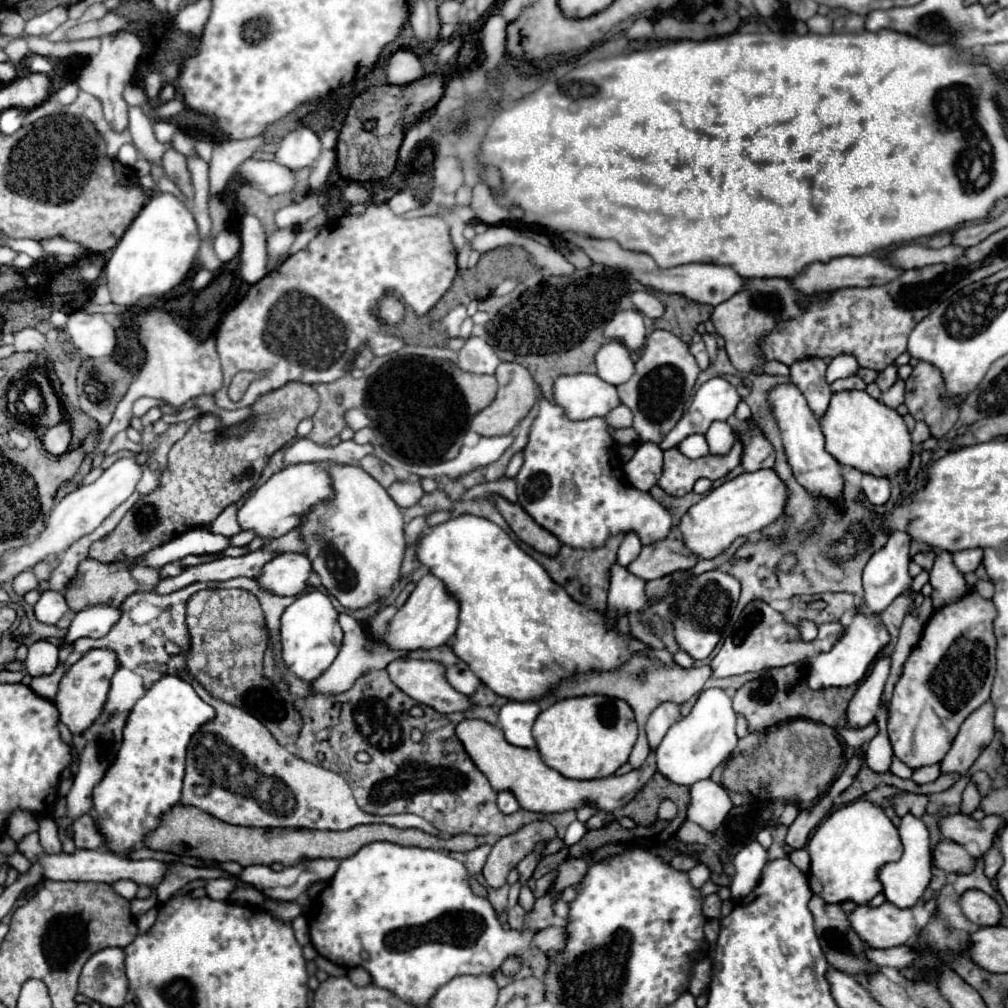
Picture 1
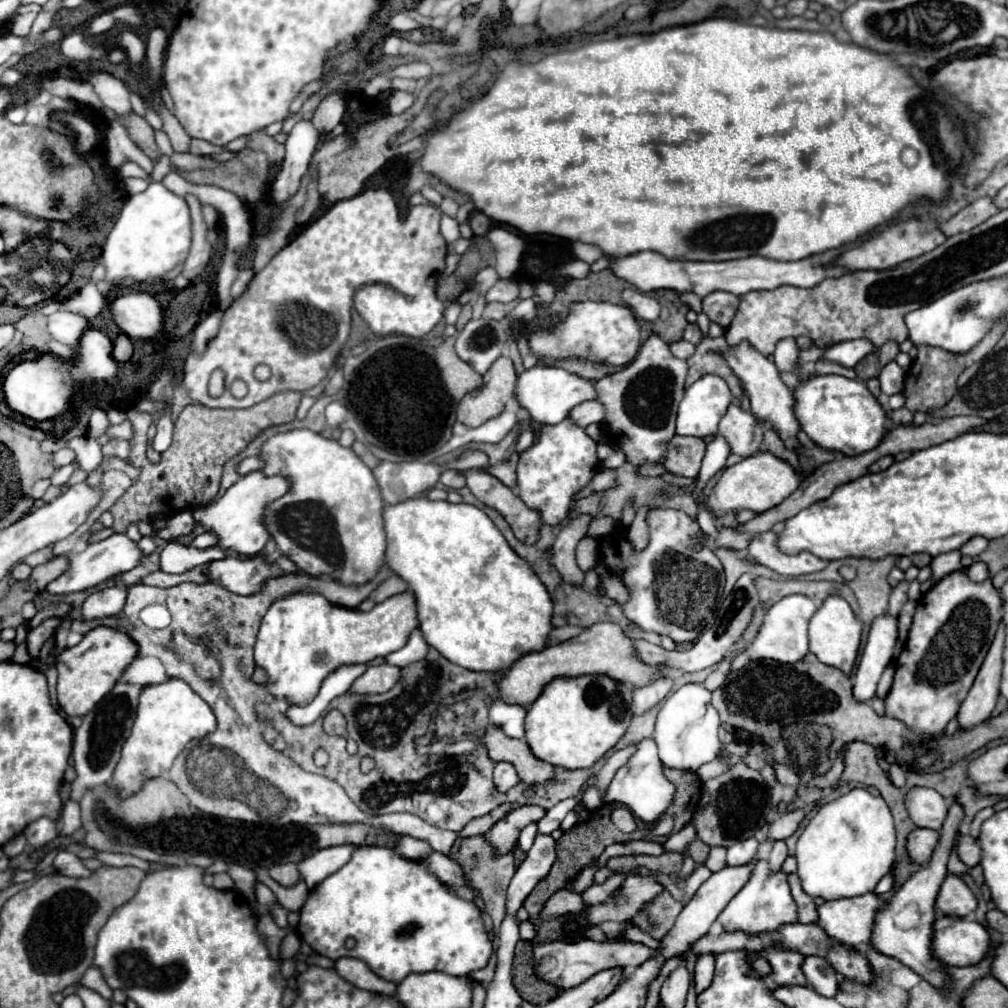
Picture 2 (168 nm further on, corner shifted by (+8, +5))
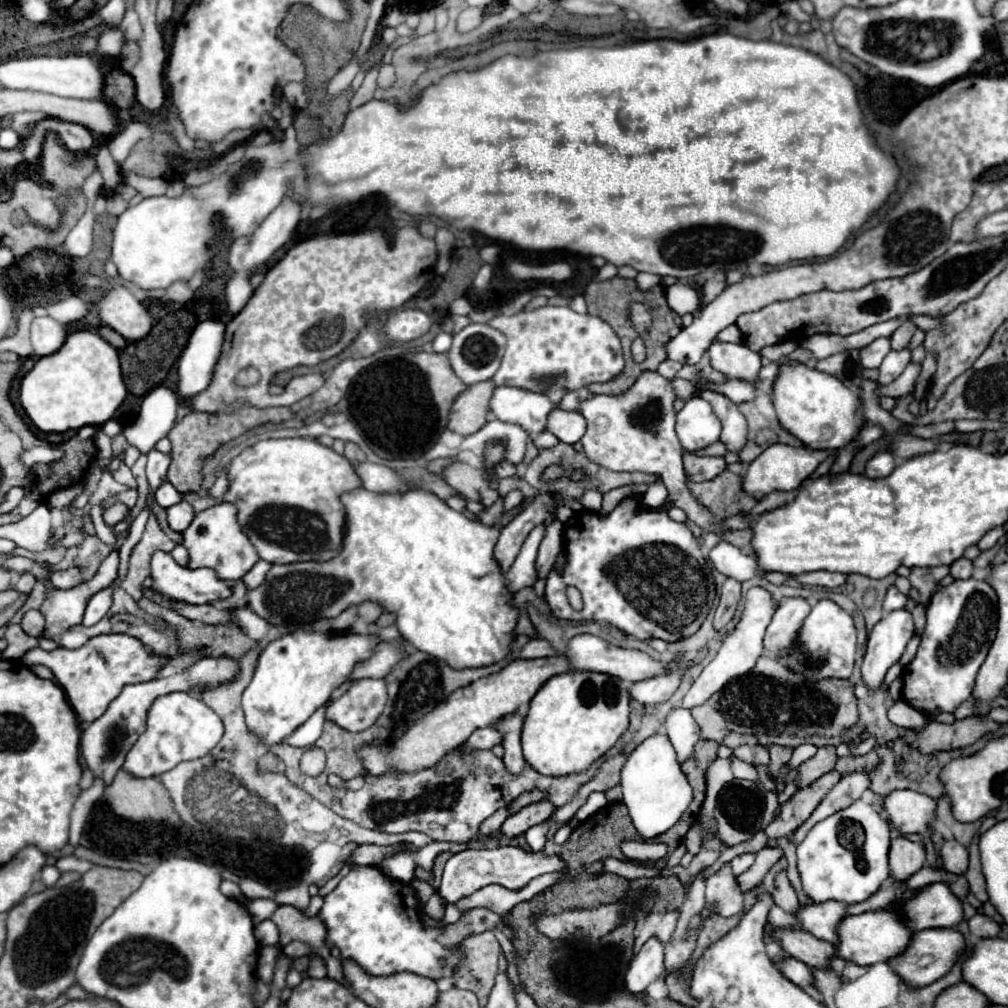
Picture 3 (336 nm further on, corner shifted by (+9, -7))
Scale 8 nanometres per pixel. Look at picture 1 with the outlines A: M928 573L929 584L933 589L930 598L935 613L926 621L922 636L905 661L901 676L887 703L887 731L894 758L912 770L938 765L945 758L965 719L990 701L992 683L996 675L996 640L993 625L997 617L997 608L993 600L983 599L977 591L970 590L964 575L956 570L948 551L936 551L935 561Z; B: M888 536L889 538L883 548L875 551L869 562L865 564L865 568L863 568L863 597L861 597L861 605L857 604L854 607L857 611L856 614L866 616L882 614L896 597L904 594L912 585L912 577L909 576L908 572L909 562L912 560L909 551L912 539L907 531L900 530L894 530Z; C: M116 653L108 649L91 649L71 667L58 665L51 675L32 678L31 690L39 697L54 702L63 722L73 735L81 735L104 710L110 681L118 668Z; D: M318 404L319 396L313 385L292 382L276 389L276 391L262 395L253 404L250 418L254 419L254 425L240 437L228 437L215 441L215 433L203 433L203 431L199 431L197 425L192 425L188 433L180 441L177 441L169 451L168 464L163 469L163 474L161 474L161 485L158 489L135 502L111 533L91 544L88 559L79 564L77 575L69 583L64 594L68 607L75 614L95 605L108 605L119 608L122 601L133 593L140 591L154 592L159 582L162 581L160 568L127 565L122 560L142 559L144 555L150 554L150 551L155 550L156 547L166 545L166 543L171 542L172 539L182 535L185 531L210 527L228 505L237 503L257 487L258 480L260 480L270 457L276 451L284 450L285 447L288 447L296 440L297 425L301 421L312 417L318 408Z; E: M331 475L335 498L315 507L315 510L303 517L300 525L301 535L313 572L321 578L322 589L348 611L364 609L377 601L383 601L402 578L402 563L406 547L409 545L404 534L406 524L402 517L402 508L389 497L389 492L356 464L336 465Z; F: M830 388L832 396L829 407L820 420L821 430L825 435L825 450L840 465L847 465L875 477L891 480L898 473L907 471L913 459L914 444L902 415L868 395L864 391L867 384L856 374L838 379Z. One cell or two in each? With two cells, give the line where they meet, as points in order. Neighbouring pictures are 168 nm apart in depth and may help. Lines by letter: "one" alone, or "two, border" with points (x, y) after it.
A: two, border (970, 590), (957, 601), (945, 605), (935, 613)
B: one
C: two, border (69, 667), (59, 679), (54, 701)
D: two, border (88, 558), (94, 558), (101, 562), (121, 562)
E: one
F: two, border (863, 390), (841, 390), (832, 393)

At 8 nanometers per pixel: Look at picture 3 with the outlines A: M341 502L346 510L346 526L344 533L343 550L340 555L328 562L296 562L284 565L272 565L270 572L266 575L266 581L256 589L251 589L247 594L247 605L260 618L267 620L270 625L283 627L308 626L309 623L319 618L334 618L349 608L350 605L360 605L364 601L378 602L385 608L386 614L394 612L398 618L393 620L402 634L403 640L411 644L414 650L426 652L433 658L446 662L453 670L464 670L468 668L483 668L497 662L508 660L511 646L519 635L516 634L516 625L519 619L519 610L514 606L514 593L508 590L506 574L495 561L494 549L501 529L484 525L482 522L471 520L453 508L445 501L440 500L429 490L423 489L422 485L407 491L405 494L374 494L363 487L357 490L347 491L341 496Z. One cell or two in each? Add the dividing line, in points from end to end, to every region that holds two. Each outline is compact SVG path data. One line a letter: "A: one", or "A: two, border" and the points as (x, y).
A: one

